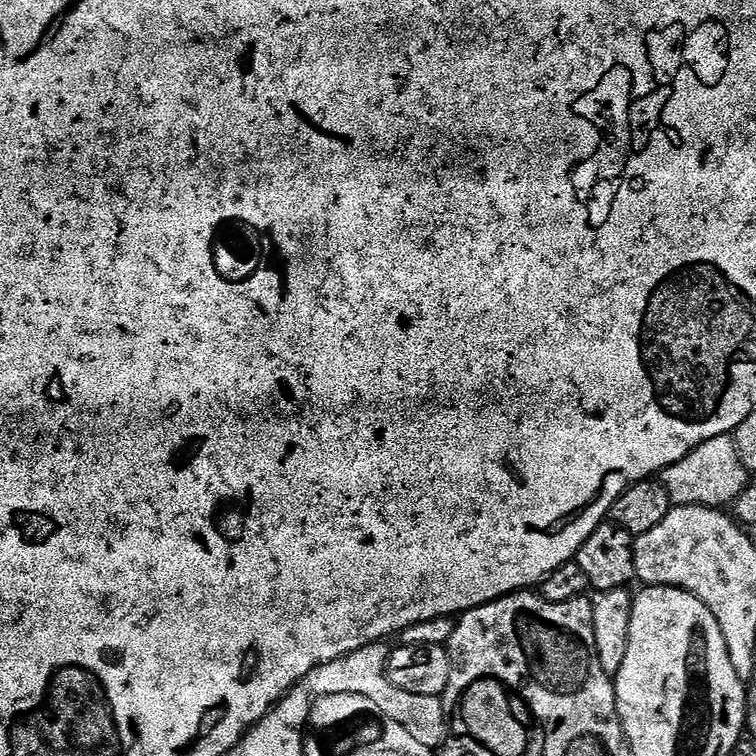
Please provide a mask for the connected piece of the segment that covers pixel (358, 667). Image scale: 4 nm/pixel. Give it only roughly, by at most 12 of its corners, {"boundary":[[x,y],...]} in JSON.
{"boundary":[[380,642],[318,666],[296,684],[316,696],[362,692],[348,712],[393,709],[422,750],[446,736],[441,697],[406,694]]}

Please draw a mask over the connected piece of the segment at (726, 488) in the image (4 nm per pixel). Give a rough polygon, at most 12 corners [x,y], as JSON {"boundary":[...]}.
{"boundary":[[710,438],[658,479],[673,505],[720,510],[750,473],[735,439]]}

